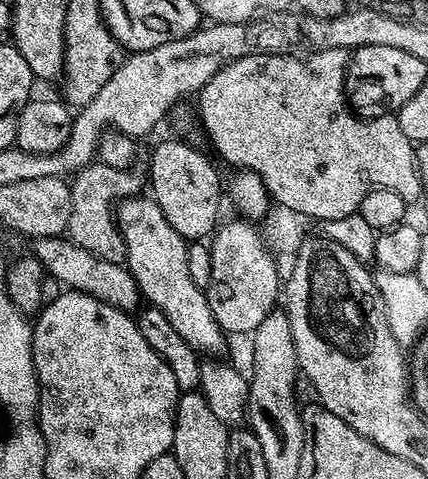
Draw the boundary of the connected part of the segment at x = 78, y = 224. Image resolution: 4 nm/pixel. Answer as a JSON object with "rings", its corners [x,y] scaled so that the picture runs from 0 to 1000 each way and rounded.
{"rings":[[[229,334],[196,347],[182,363],[164,374],[166,432],[161,434],[161,468],[152,489],[171,509],[199,518],[199,526],[217,526],[236,543],[285,549],[297,534],[297,511],[269,468],[266,436],[273,424],[292,413],[313,413],[336,395],[339,372],[315,351],[285,355],[255,351],[255,342]]]}

